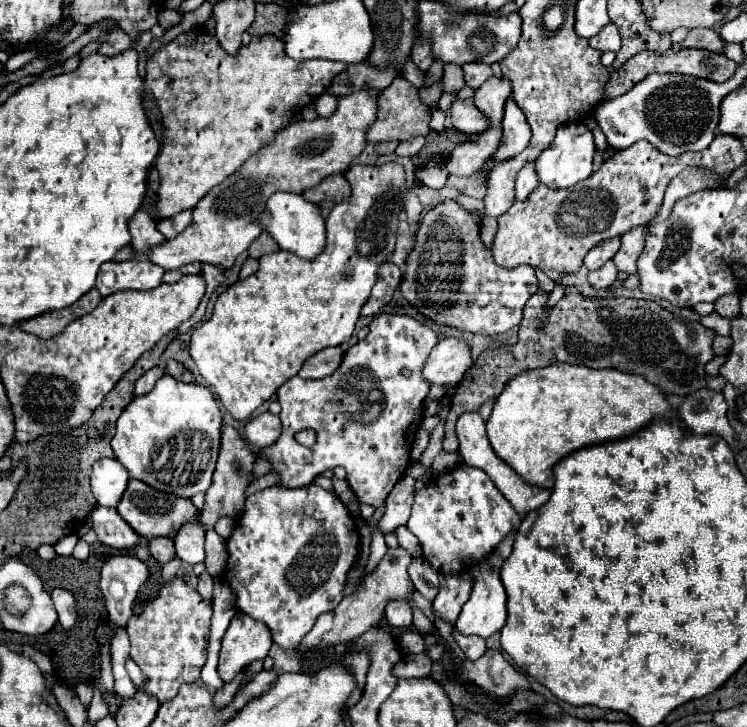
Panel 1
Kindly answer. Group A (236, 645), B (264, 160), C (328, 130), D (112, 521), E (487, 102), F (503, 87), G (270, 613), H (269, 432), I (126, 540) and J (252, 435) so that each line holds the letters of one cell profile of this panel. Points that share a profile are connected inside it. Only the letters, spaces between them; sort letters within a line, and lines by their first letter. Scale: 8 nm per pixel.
A
B C
D I
E F
G
H J

